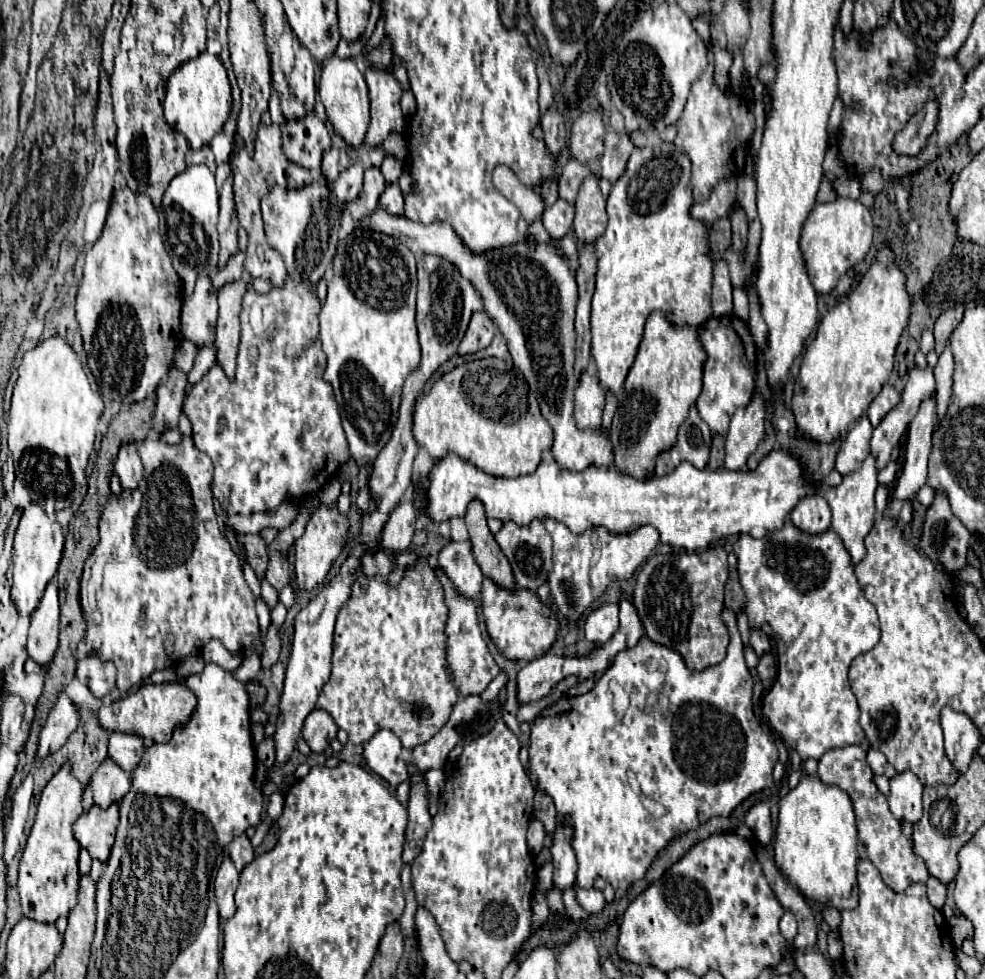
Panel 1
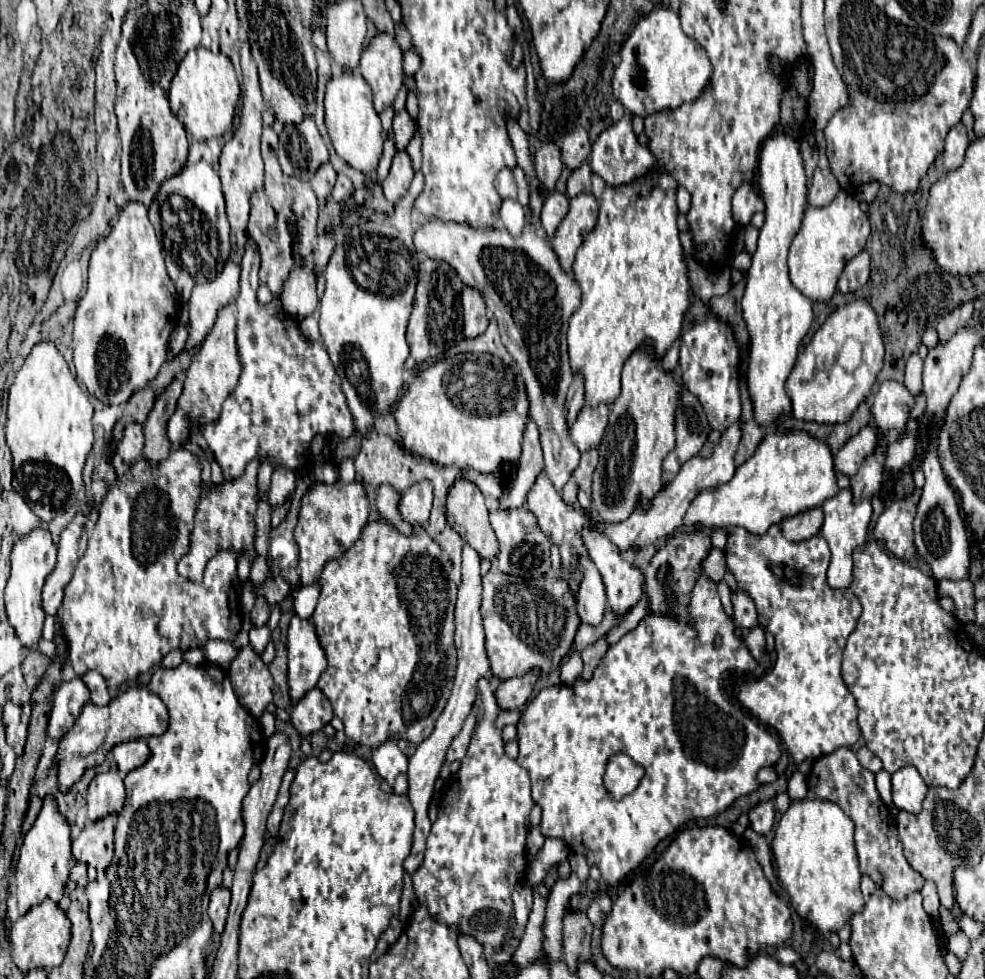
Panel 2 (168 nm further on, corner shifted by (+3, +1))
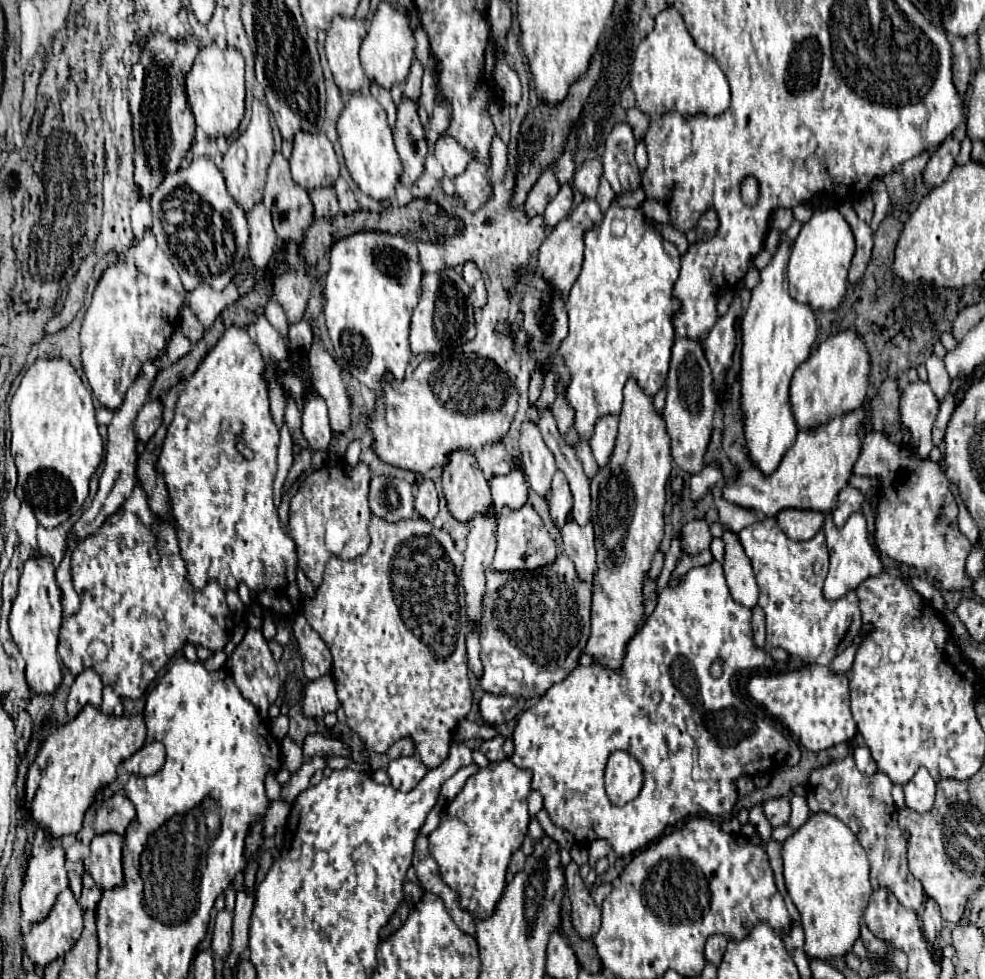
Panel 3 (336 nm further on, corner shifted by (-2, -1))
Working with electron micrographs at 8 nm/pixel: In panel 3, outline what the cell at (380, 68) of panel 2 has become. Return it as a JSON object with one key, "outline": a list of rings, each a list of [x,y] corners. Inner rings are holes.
{"outline":[[[382,2],[372,18],[368,36],[364,38],[360,48],[360,62],[368,80],[386,90],[390,90],[394,84],[402,84],[410,74],[412,58],[414,58],[414,34],[408,26],[406,12],[398,6],[390,6]]]}

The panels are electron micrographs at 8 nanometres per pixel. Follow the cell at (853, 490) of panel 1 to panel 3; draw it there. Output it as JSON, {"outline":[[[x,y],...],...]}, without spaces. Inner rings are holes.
{"outline":[[[862,512],[852,514],[842,528],[838,528],[832,520],[832,514],[828,514],[826,522],[824,522],[824,534],[826,534],[826,542],[828,542],[828,552],[830,552],[830,570],[828,570],[828,576],[824,582],[826,600],[838,600],[848,590],[856,590],[862,580],[882,572],[884,566],[880,562],[878,552],[874,550],[874,546],[868,540],[866,516]]]}

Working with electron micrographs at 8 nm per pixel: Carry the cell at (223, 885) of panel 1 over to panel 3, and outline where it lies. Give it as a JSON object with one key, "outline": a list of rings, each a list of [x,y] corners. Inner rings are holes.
{"outline":[[[220,910],[216,914],[216,924],[214,924],[214,936],[212,936],[212,952],[218,958],[226,958],[230,952],[230,940],[232,940],[232,912],[230,910]]]}

